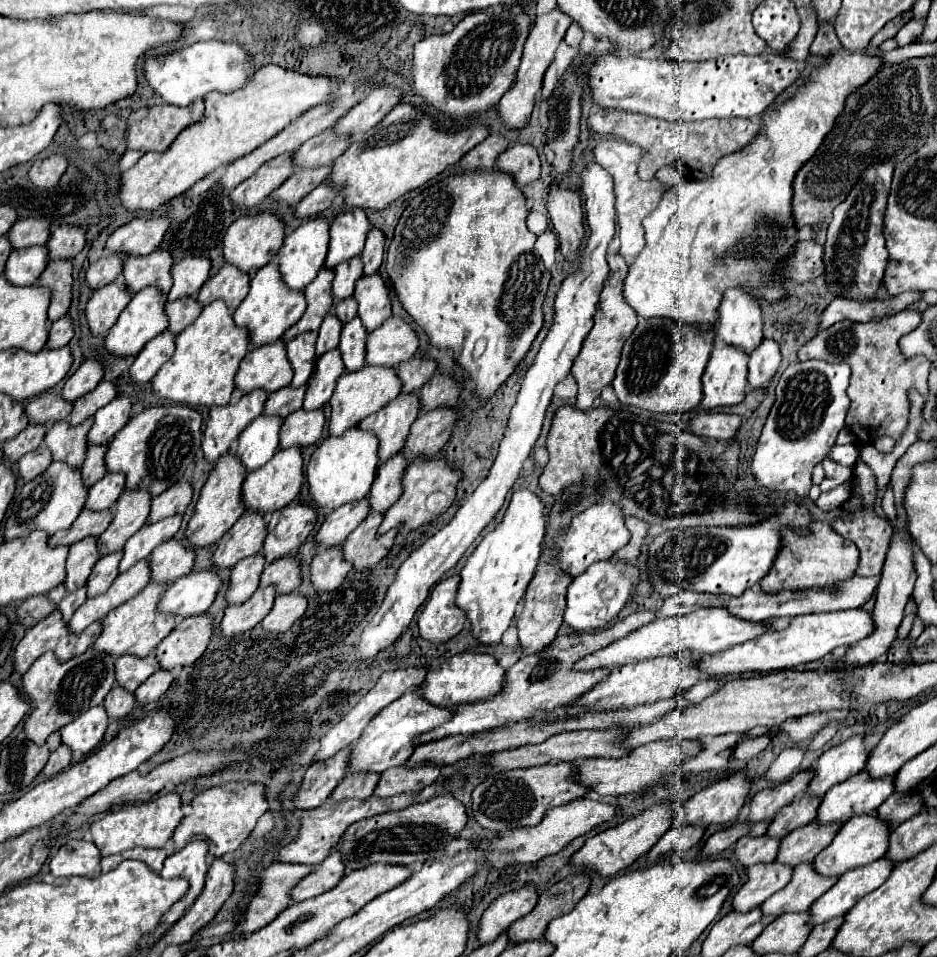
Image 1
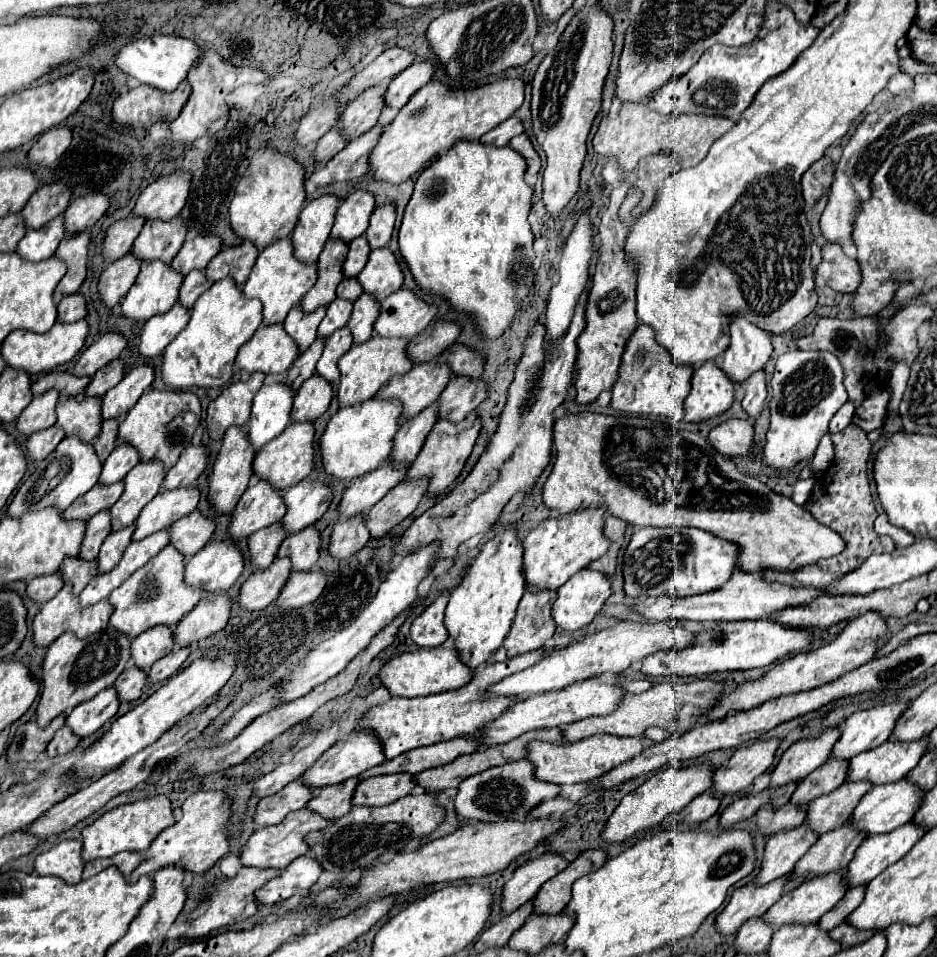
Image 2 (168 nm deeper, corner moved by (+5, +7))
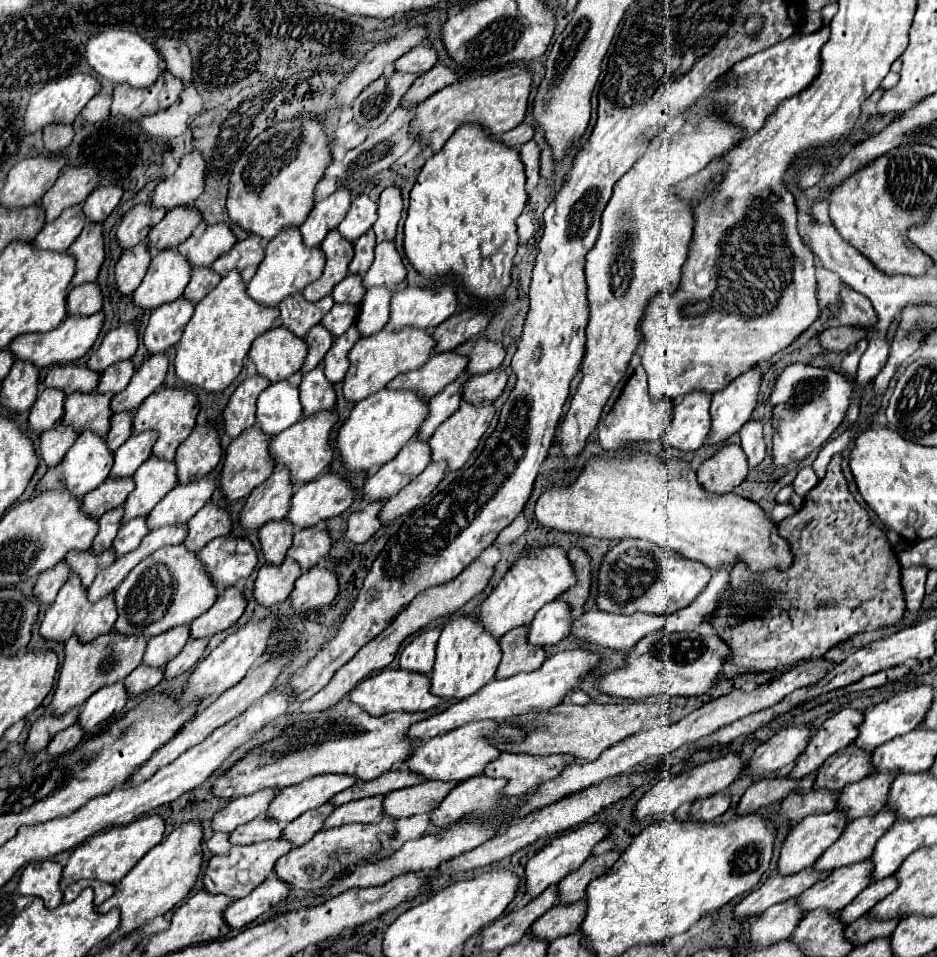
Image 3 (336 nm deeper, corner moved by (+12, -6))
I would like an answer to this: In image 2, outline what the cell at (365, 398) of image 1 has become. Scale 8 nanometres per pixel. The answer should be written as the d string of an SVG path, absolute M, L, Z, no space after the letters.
M372 334L366 342L354 344L338 362L340 368L340 384L338 384L338 402L340 406L354 406L356 402L364 402L372 398L388 378L396 374L406 374L412 368L412 360L406 356L408 338L382 338Z

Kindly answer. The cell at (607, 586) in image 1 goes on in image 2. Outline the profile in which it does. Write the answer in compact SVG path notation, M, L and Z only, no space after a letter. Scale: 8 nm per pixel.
M584 568L580 572L576 572L564 586L560 586L558 598L552 604L552 620L556 622L556 626L560 626L564 630L580 630L592 622L592 618L596 616L596 612L602 608L602 604L606 602L606 598L610 594L612 594L610 580L604 578L602 574L596 574L588 568Z

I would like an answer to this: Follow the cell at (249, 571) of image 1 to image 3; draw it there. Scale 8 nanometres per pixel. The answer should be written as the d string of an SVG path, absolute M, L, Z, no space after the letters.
M287 519L265 523L259 529L259 543L265 561L271 565L283 563L285 553L291 547L291 537L293 537L293 525Z

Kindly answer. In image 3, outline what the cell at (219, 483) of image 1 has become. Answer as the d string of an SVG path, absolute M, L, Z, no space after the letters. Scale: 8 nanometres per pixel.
M253 425L253 427L245 429L227 447L225 459L223 459L223 467L221 467L221 475L219 475L219 485L221 485L223 497L229 503L235 503L237 499L245 499L259 483L263 483L273 473L273 461L269 457L267 445L269 445L269 439Z

